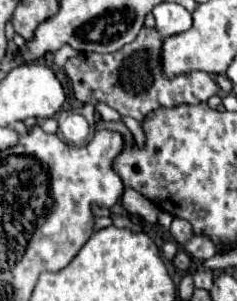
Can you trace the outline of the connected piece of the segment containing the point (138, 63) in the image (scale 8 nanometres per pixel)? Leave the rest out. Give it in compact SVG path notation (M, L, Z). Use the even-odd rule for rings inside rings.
M144 26L138 38L128 46L120 48L118 52L112 54L82 52L74 58L68 58L64 64L64 72L70 80L74 98L80 104L92 106L104 102L110 108L118 110L122 116L132 116L138 122L144 122L144 118L148 118L152 110L184 104L200 104L218 92L218 84L214 76L210 76L208 72L188 72L178 74L176 78L168 78L162 68L162 44L164 38L158 34L158 30Z

